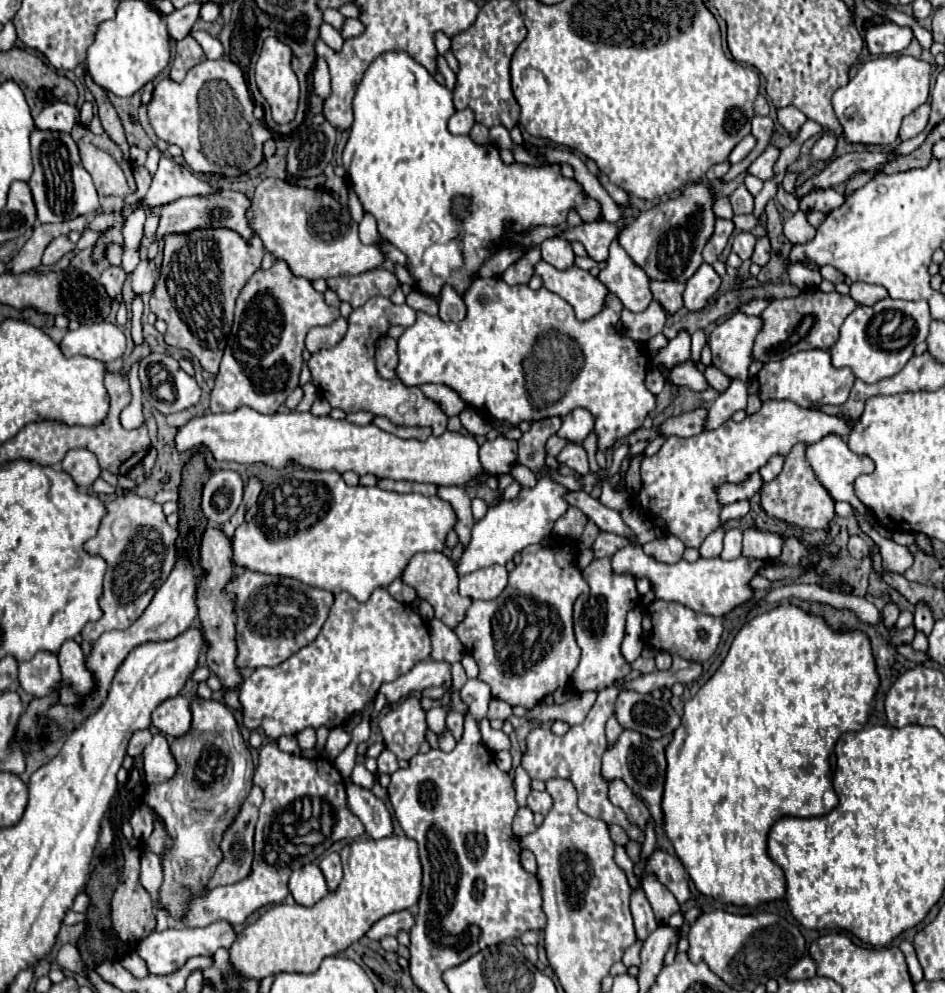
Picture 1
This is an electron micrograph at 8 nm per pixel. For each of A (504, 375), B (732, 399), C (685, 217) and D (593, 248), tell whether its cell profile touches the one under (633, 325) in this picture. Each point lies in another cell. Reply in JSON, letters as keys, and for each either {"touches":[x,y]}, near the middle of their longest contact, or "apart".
{"A":{"touches":[616,324]},"B":"apart","C":"apart","D":"apart"}

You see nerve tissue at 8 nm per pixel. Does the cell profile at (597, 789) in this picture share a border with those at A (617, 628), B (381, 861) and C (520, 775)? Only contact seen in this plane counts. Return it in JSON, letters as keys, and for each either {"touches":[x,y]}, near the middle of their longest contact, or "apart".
{"A":{"touches":[604,688]},"B":"apart","C":{"touches":[526,771]}}

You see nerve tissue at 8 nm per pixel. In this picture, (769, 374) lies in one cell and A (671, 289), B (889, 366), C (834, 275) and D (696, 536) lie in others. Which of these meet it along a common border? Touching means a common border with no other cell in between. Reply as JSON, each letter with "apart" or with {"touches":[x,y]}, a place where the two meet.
{"A":"apart","B":{"touches":[841,366]},"C":"apart","D":{"touches":[791,402]}}

